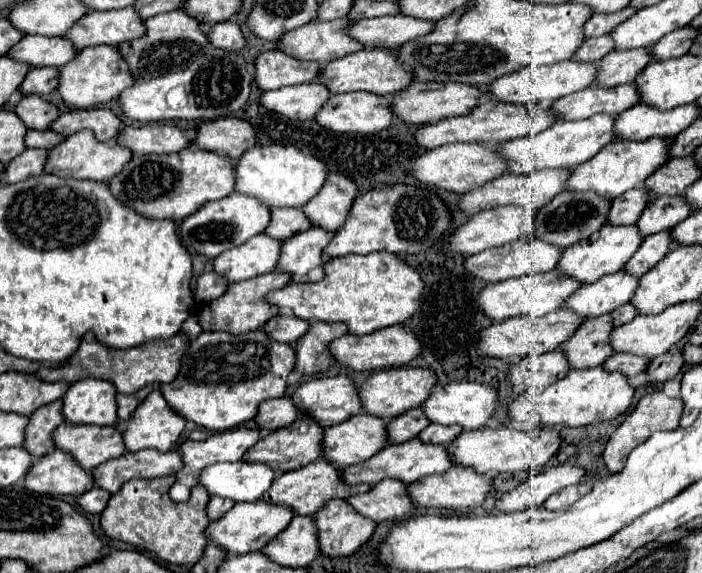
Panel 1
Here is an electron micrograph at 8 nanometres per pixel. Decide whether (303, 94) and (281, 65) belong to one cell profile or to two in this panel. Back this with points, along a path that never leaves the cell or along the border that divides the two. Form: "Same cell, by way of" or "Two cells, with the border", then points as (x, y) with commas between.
Two cells, with the border (262, 92), (281, 89), (281, 87), (288, 87), (289, 85), (310, 83), (316, 80)

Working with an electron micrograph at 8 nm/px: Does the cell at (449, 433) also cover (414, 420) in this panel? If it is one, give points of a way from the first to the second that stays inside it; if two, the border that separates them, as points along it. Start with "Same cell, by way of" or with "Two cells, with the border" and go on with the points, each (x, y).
Two cells, with the border (417, 438), (417, 435), (420, 435), (421, 431), (423, 431), (423, 429), (426, 429), (430, 425), (430, 423)

